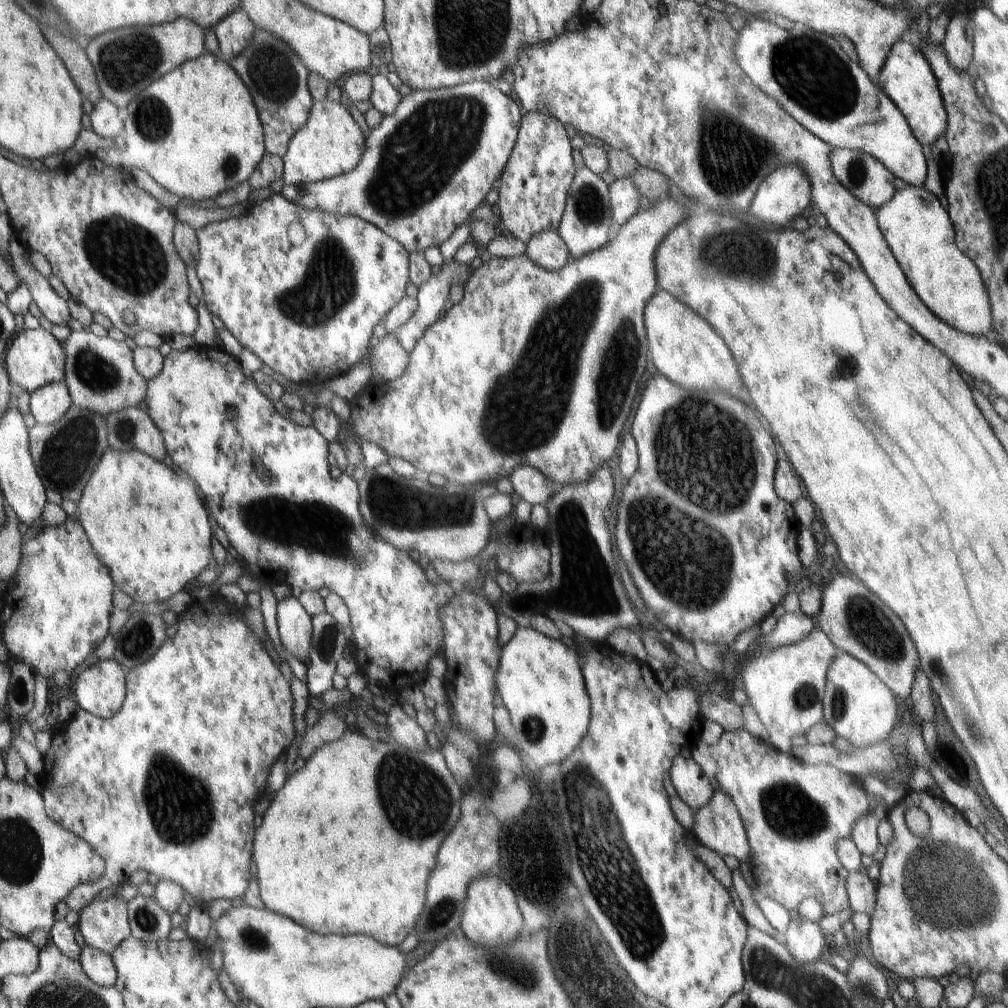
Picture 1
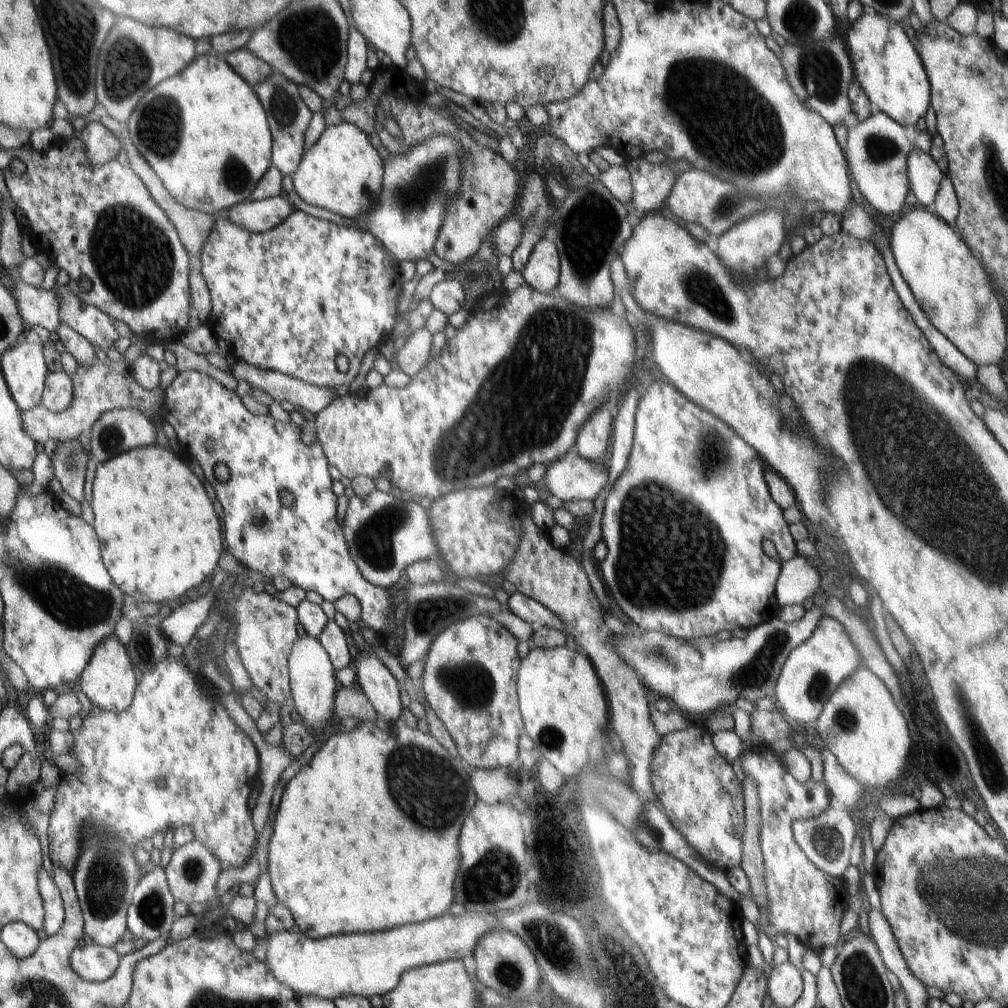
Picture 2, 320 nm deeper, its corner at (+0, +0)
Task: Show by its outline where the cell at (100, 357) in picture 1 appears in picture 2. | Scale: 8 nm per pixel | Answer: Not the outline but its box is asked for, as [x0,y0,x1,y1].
[21,354,165,444]

